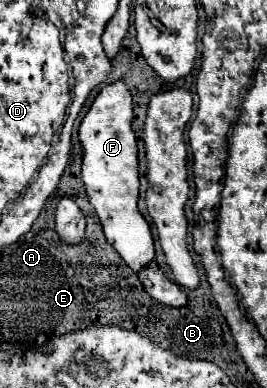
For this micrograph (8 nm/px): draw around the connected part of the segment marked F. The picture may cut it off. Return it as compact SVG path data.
M113 82L101 88L93 100L89 112L85 114L79 140L83 146L83 168L81 176L89 202L93 204L99 222L103 226L107 242L119 252L125 264L133 272L141 272L145 264L155 258L155 244L149 222L139 212L139 160L137 160L137 140L131 128L133 120L133 100L125 82Z

